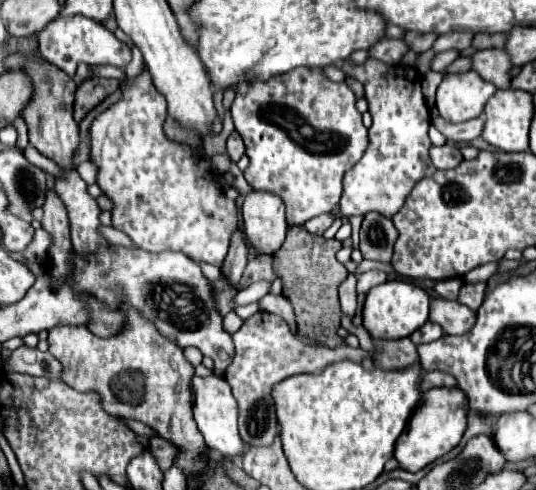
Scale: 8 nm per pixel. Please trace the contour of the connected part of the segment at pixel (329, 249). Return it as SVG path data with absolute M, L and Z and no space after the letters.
M291 227L287 231L285 243L275 255L275 273L283 279L283 295L291 301L295 309L299 335L325 347L345 345L343 337L337 335L339 319L341 319L337 287L349 273L335 259L335 253L339 249L341 249L341 243L337 239L309 235L301 227Z

